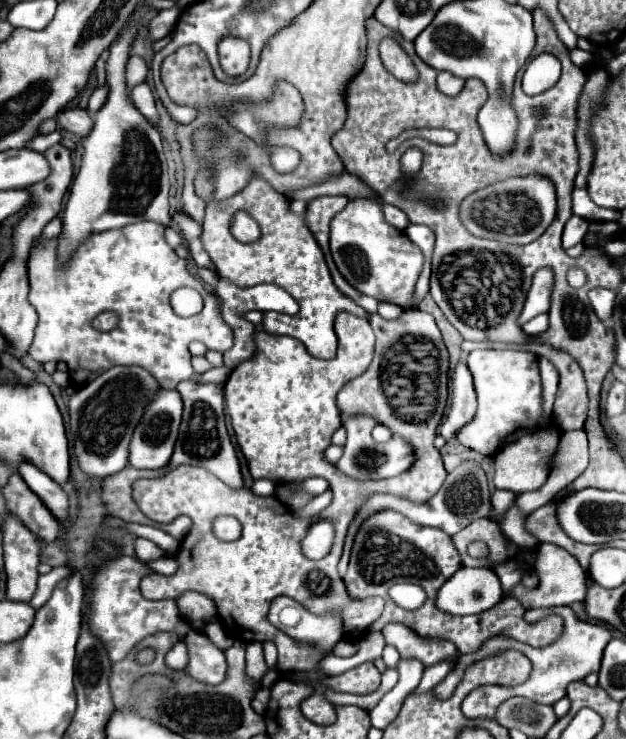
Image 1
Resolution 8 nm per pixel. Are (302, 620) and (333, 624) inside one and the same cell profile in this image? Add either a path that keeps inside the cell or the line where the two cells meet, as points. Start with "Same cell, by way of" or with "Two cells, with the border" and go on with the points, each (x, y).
Same cell, by way of (318, 632)

